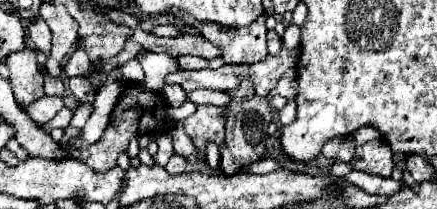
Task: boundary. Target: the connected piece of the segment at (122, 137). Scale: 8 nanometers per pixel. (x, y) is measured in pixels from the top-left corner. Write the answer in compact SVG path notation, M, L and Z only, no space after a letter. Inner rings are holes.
M128 83L120 95L120 99L116 101L112 113L110 113L110 123L104 131L104 135L88 145L88 147L82 147L82 149L74 149L70 151L70 157L86 163L90 169L98 171L98 173L106 173L108 169L116 167L116 159L120 153L126 151L128 143L132 139L140 139L142 135L154 135L154 133L164 133L164 131L170 131L172 127L172 121L168 119L166 115L166 99L162 97L162 93L154 93L154 91L146 91L140 83Z

